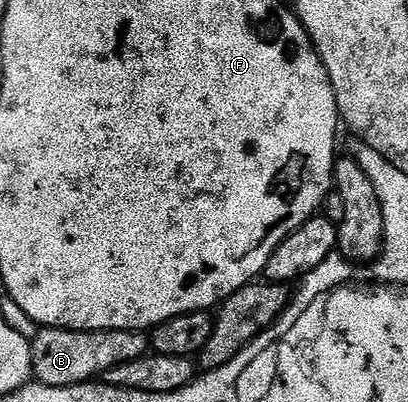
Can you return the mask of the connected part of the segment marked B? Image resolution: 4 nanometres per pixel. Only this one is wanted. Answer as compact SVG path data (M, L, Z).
M56 326L40 328L31 335L32 377L43 386L82 386L86 382L99 379L110 368L138 360L149 353L150 338L147 333L134 330L59 330Z

